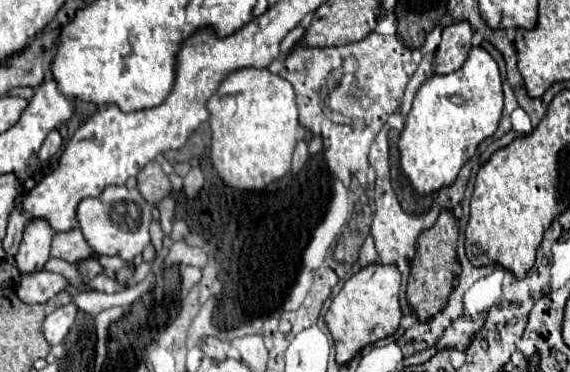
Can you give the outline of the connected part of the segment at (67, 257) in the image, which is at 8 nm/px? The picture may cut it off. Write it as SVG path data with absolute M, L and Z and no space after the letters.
M79 228L65 232L65 234L55 234L53 244L51 244L51 256L61 258L65 262L77 264L81 260L87 260L93 256L93 248L87 244L83 232Z

